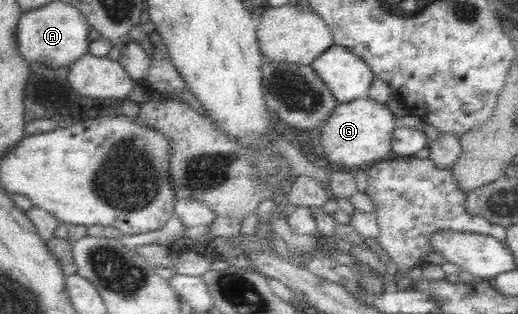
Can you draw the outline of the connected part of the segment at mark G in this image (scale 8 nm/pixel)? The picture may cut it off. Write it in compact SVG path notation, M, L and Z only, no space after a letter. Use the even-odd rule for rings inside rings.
M369 96L338 103L327 124L321 128L320 144L326 153L326 161L335 163L338 168L356 170L362 164L391 157L391 138L397 126L395 119L387 102L377 102Z

